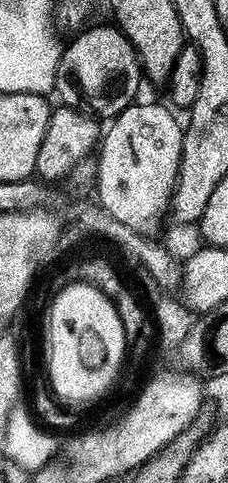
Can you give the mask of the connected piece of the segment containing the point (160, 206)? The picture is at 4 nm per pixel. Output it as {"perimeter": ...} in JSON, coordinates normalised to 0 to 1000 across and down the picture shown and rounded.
{"perimeter":[[[566,217],[478,253],[482,269],[469,275],[461,269],[443,277],[439,298],[421,311],[421,416],[452,424],[496,451],[636,487],[671,484],[662,480],[693,466],[693,447],[706,441],[715,447],[741,435],[746,410],[763,404],[763,381],[781,375],[781,340],[798,319],[803,261],[781,261],[776,246],[759,242],[768,236],[715,217]]]}

